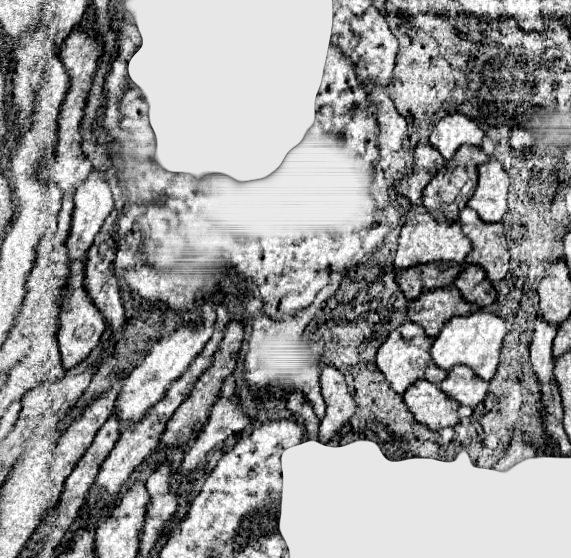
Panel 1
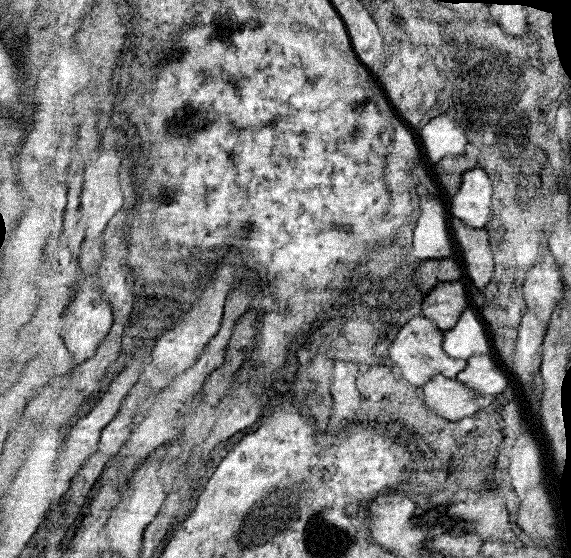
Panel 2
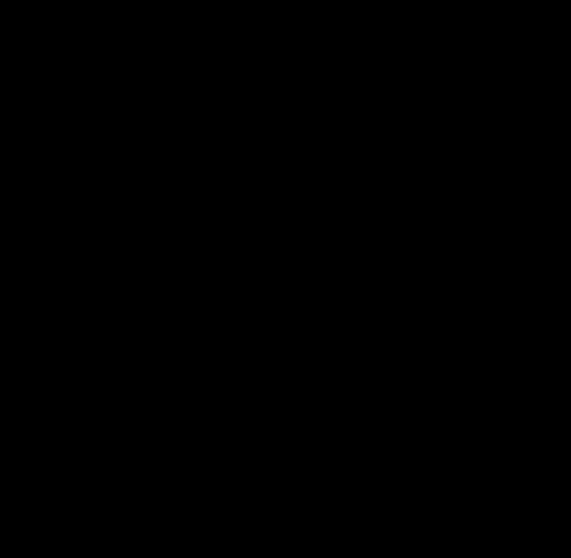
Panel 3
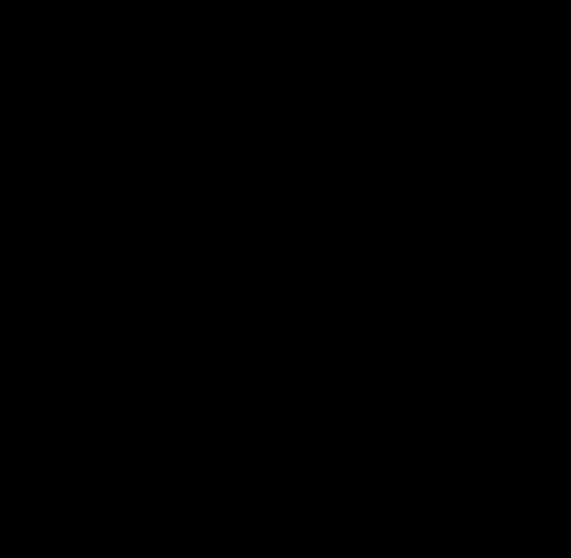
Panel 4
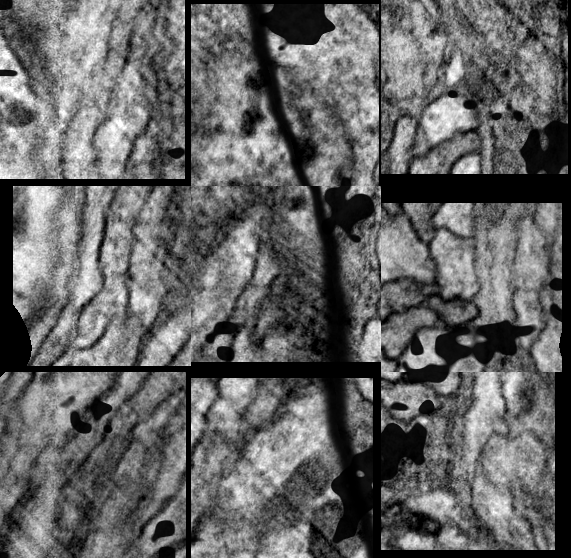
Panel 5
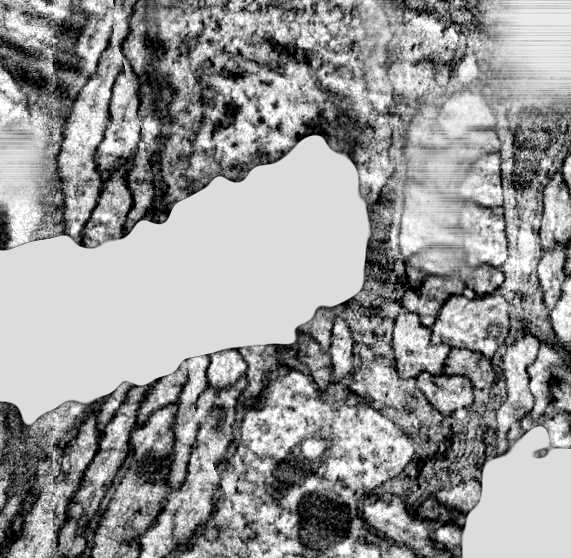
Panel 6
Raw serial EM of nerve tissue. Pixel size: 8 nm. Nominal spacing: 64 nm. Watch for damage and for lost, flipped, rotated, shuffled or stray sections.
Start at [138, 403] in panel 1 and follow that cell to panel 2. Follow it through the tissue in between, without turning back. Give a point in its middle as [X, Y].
[179, 348]

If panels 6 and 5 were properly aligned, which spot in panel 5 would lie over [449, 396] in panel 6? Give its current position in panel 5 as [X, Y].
[413, 402]

